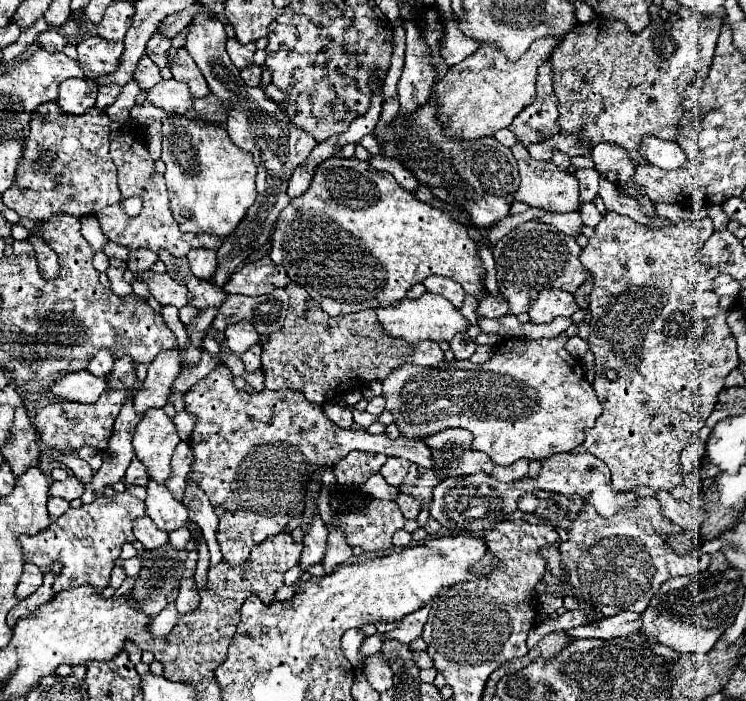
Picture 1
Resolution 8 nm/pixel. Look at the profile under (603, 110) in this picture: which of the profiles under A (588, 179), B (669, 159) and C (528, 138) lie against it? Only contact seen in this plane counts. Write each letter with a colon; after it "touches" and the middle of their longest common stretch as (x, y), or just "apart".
A: apart
B: touches (651, 135)
C: touches (555, 95)

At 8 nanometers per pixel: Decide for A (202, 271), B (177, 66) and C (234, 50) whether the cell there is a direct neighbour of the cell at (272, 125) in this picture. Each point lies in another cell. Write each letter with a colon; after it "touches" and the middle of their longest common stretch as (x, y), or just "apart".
A: touches (216, 265)
B: touches (198, 68)
C: touches (230, 57)

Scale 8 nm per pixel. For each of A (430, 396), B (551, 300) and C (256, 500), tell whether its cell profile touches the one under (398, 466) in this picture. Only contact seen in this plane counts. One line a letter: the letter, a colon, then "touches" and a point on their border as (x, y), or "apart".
A: apart
B: apart
C: touches (400, 457)

